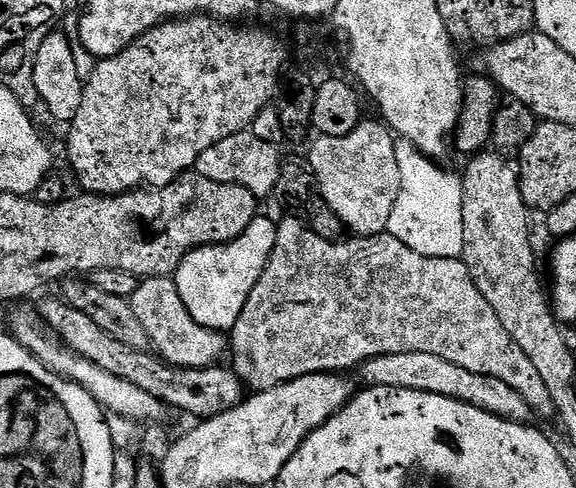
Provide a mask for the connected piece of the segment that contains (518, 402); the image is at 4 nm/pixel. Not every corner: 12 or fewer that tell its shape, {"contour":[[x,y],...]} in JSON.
{"contour":[[434,353],[363,360],[368,385],[461,399],[503,419],[527,420],[506,381]]}

